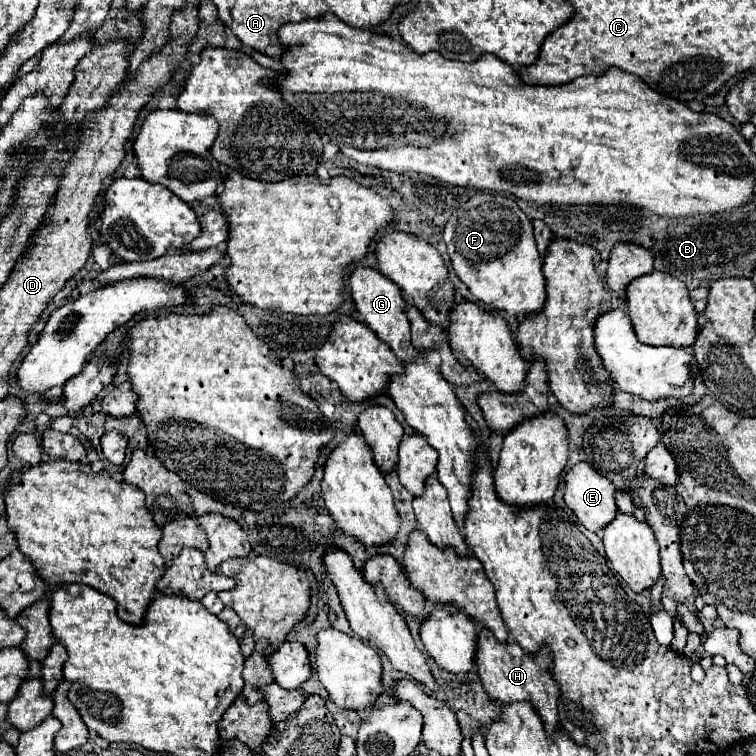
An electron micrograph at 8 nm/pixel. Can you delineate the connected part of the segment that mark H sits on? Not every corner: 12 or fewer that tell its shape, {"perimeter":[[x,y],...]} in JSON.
{"perimeter":[[480,632],[476,666],[500,704],[530,702],[560,730],[550,650],[528,656]]}

